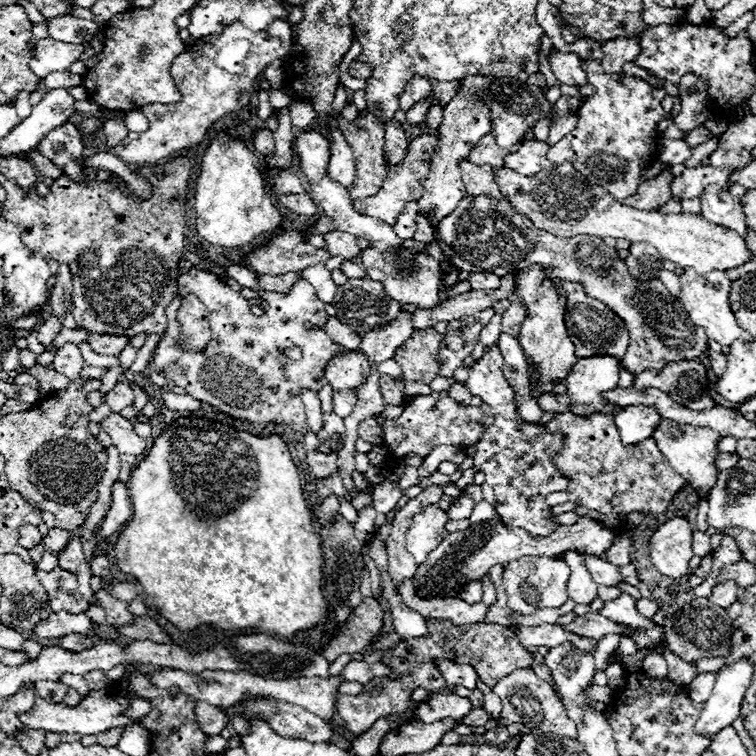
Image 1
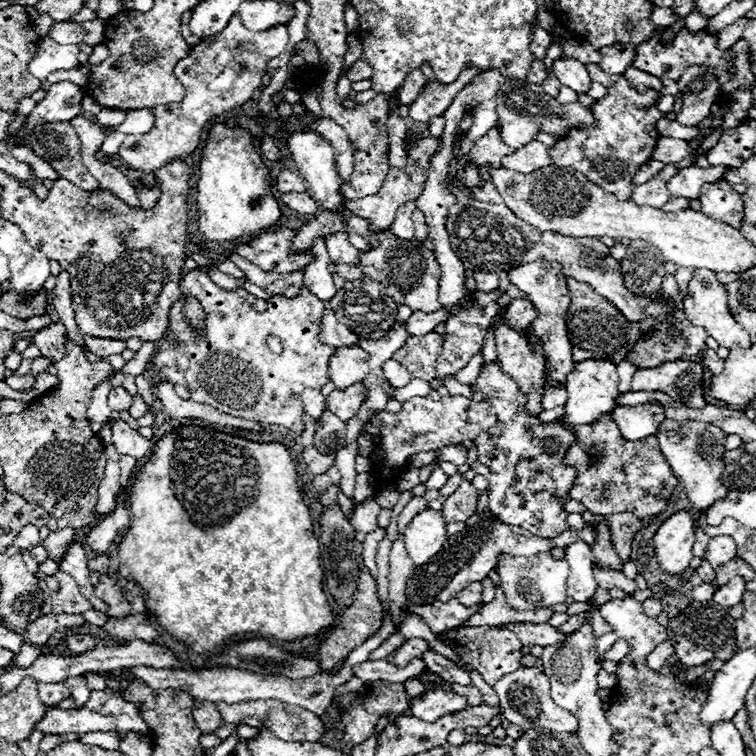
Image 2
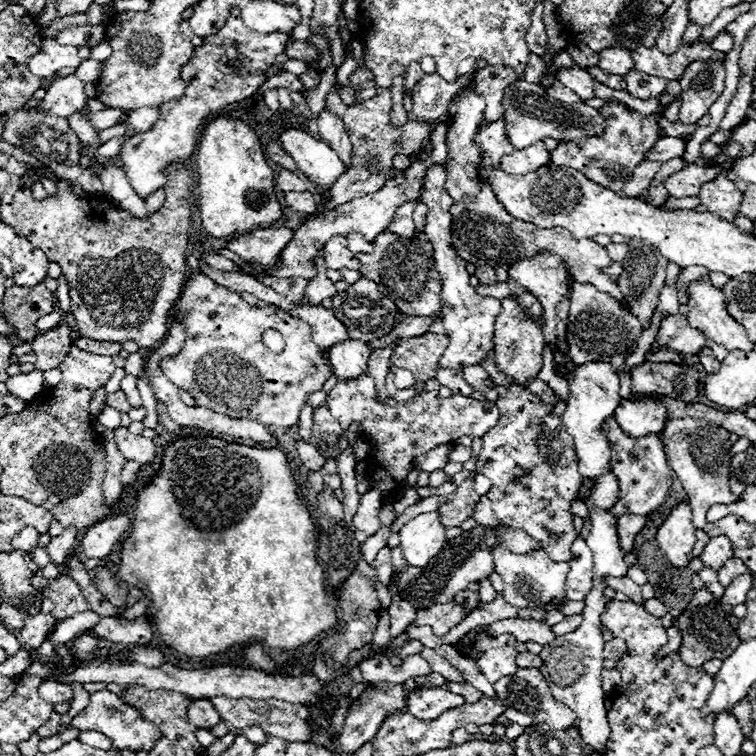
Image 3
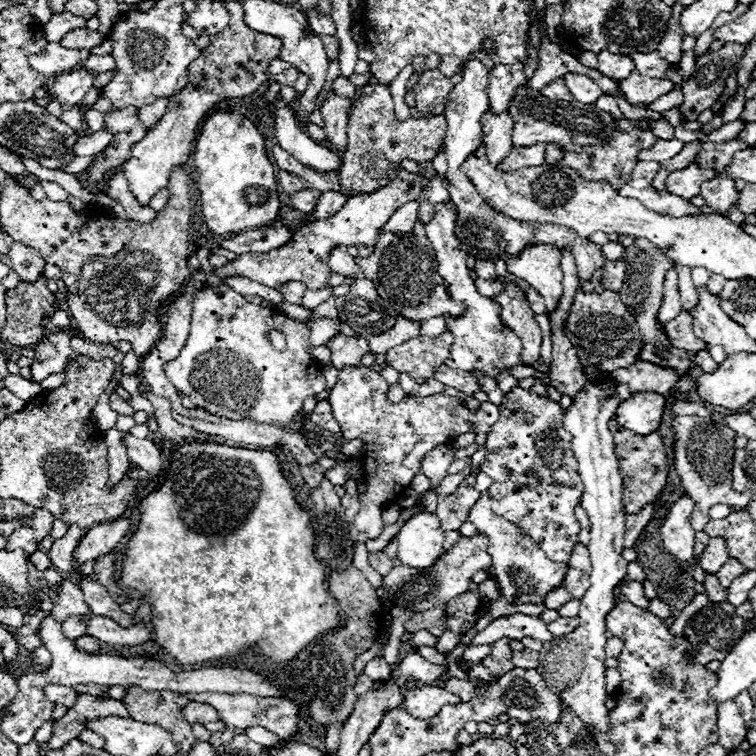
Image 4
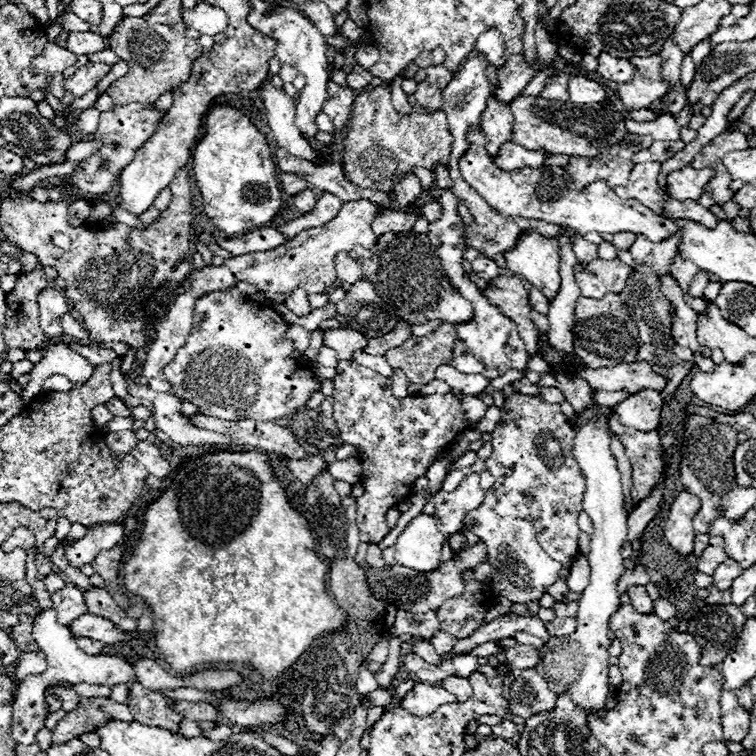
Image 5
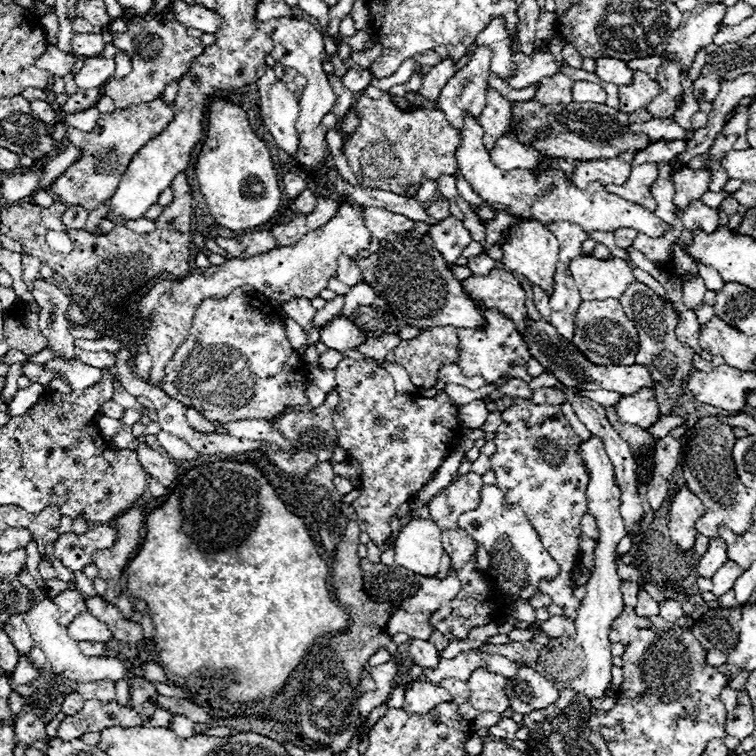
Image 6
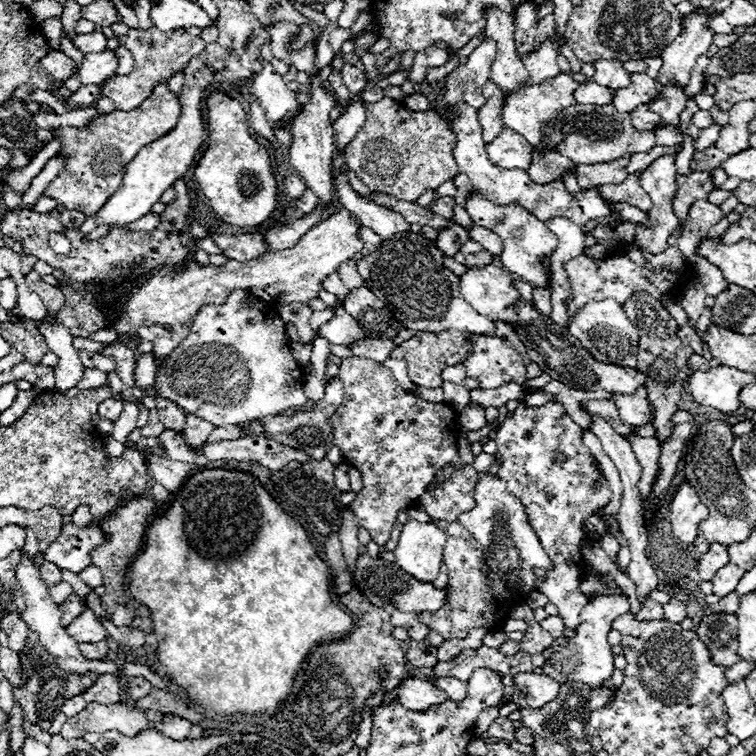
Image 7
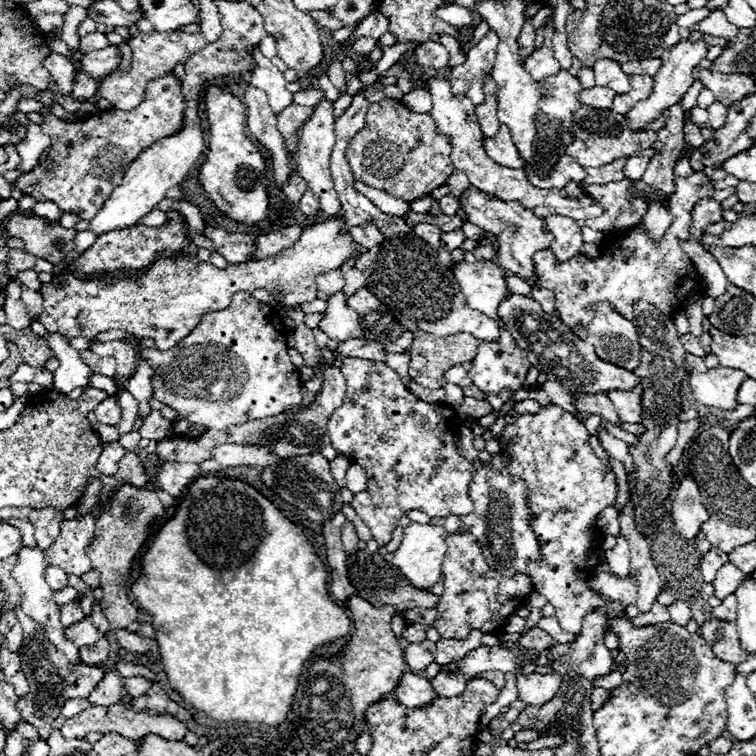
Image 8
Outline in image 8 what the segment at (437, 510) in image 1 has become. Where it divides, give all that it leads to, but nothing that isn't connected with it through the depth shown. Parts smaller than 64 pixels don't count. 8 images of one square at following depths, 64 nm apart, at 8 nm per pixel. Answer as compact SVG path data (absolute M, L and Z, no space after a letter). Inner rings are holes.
M410 522L404 528L402 544L394 552L394 564L418 588L432 588L442 574L446 554L444 530L432 524Z

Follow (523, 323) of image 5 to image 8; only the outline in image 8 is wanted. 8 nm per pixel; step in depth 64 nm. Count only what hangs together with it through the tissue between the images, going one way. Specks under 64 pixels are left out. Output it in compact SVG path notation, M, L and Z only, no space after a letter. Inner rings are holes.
M458 262L454 266L454 274L466 298L466 304L498 322L500 318L496 314L496 308L502 300L512 296L506 286L506 272L494 262Z

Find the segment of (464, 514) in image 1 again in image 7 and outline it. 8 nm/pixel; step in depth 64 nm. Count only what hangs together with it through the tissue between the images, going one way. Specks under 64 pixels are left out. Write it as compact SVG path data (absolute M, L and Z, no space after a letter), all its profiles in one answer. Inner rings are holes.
M342 358L340 362L338 378L344 382L344 400L340 408L332 416L332 430L334 430L334 444L342 450L344 460L352 464L362 474L364 488L358 492L356 500L348 506L360 528L366 528L372 536L372 540L378 546L384 546L390 538L390 530L396 522L396 516L402 508L408 508L412 504L424 506L428 516L432 520L444 520L454 522L462 512L468 512L476 506L474 490L478 484L478 472L472 466L462 466L458 454L456 454L456 440L458 440L458 416L456 410L446 402L426 402L412 392L402 390L392 372L386 370L382 364L374 360L362 360L362 358ZM454 464L456 472L454 476L438 486L432 494L426 494L426 486L434 480L434 474L444 466Z

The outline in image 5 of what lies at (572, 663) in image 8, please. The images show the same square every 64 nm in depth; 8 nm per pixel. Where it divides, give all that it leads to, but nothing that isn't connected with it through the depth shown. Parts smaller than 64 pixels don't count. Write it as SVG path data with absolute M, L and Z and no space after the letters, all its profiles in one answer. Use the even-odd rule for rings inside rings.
M598 406L584 410L582 418L578 420L578 428L574 430L574 456L578 460L580 472L586 480L586 492L584 492L584 512L590 516L594 534L590 544L590 566L592 576L586 592L578 600L578 628L574 634L556 636L550 638L540 648L540 660L536 670L546 678L550 684L550 690L556 694L566 692L568 682L568 696L572 702L582 708L586 714L602 712L606 698L608 698L608 622L614 610L620 606L620 596L616 592L616 586L624 574L624 558L620 554L624 540L626 540L626 510L624 510L624 494L622 494L622 482L616 458L610 452L610 432L608 432L608 418L612 414L610 406ZM602 418L602 420L600 420Z

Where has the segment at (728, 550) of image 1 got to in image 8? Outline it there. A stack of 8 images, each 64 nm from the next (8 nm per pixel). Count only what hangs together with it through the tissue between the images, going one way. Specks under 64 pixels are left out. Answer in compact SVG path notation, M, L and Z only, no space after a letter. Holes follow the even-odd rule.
M712 546L710 552L706 552L706 554L702 556L702 560L700 560L700 572L702 572L704 582L712 582L714 576L716 576L716 572L718 572L724 564L728 564L728 554L722 552L720 548Z

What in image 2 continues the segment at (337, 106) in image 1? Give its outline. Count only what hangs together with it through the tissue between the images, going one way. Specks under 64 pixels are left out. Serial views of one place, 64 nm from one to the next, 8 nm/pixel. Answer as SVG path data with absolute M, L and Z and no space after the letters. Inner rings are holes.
M342 72L342 76L338 78L338 84L336 84L336 94L338 94L338 100L340 100L340 102L344 102L344 100L350 96L350 92L352 92L352 82L348 80L346 72Z

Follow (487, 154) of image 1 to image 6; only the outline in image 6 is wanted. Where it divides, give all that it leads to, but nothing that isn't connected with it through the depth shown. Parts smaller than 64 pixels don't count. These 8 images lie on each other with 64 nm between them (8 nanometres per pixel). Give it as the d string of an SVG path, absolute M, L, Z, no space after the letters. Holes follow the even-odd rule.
M494 88L486 90L486 108L478 118L478 124L484 128L484 146L490 152L496 140L510 132L510 102L498 94Z

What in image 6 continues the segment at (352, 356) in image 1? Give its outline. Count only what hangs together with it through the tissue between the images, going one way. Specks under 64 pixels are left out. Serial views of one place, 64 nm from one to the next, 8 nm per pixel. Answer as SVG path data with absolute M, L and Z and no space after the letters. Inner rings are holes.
M338 316L332 320L330 326L320 330L320 342L332 350L342 352L358 348L360 344L366 342L366 336L346 316Z

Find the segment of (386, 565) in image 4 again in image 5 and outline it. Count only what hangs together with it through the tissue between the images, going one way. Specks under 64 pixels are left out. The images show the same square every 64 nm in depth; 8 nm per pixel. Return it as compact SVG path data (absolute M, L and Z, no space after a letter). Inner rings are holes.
M368 544L368 556L366 556L366 560L368 560L368 564L370 564L372 568L378 568L378 570L386 568L384 558L382 558L382 550L380 550L376 544Z

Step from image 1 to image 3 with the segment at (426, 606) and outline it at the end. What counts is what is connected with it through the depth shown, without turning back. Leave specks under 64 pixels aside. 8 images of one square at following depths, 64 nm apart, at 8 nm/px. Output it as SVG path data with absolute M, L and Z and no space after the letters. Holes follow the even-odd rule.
M446 602L446 604L434 604L424 610L416 610L416 624L430 626L436 636L444 636L450 632L456 624L462 622L466 614L456 602Z

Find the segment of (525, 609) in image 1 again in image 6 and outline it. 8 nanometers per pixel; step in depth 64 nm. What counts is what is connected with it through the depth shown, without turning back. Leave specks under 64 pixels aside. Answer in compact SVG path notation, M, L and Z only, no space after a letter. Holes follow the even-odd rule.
M484 486L480 506L474 512L466 512L458 518L458 526L464 528L476 542L484 546L490 554L490 570L496 588L510 600L530 600L540 588L540 580L552 580L558 574L558 562L542 548L542 542L528 522L528 518L518 510L502 508L504 494L498 486Z

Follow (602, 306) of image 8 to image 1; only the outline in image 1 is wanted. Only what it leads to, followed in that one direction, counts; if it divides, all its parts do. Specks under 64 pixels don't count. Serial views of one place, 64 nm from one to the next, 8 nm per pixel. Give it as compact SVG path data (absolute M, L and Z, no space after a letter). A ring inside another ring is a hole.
M558 278L552 280L552 282L566 296L564 322L566 322L568 336L576 346L576 356L586 358L586 356L596 356L596 354L610 354L610 356L616 356L620 360L626 354L626 348L628 348L628 334L626 334L626 326L622 324L622 318L618 318L600 300L594 300L594 298L586 296L582 284L566 282L566 280L558 280Z

